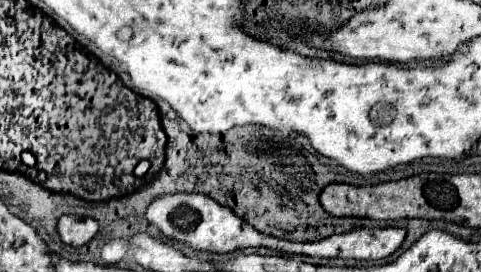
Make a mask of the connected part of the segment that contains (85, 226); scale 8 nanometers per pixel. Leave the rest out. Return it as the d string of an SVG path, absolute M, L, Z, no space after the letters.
M68 214L68 216L62 216L58 220L56 230L58 230L64 244L78 248L78 246L84 246L86 242L90 242L96 236L98 224L96 224L96 220L80 220L78 216Z

